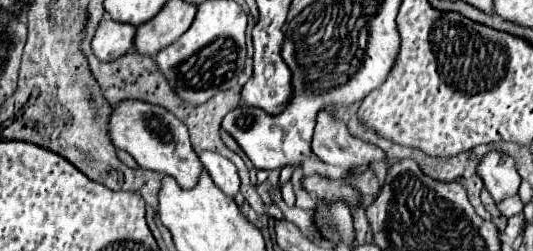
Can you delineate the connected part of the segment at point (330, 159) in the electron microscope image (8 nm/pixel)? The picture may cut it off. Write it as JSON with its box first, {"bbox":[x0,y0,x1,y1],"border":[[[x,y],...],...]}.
{"bbox":[313,112,387,174],"border":[[[319,112],[317,116],[313,152],[323,162],[343,168],[346,174],[371,162],[387,162],[381,148],[353,138],[341,120],[331,118],[327,112]]]}

